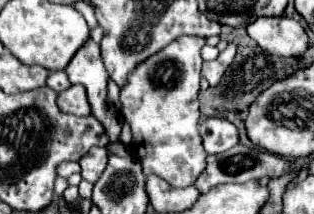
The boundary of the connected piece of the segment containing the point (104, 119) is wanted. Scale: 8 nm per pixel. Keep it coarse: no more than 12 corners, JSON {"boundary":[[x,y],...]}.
{"boundary":[[89,39],[65,73],[87,89],[91,113],[117,141],[123,119],[105,103],[109,75]]}

